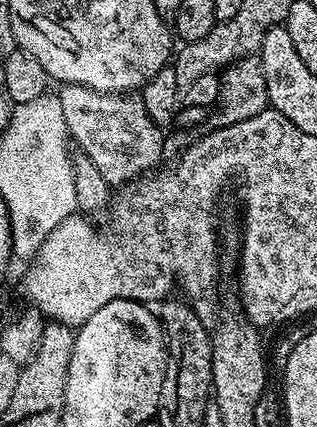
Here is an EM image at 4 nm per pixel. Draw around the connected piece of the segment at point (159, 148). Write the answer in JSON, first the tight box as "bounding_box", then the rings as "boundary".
{"bounding_box":[57,84,165,186],"boundary":[[[62,84],[57,95],[70,139],[96,163],[107,184],[122,186],[158,165],[165,148],[165,134],[145,110],[142,97],[99,92],[80,84]]]}

